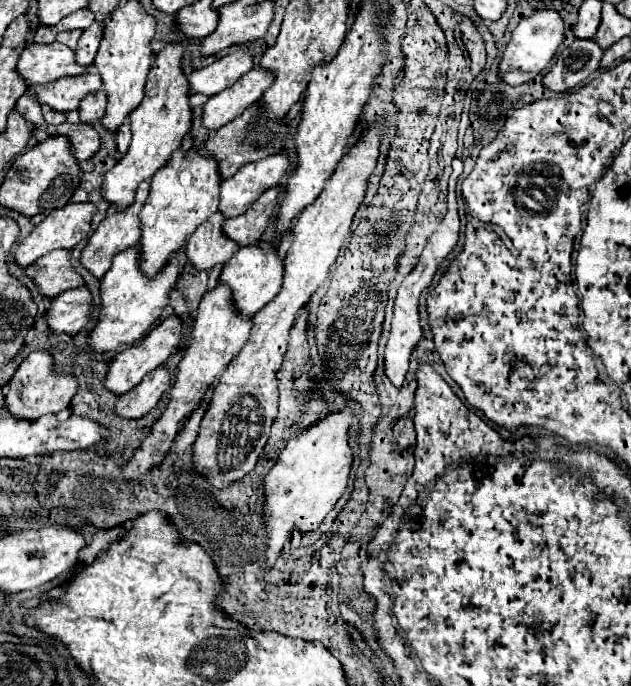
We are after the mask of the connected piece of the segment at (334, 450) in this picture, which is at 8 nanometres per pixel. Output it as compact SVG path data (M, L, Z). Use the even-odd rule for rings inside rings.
M344 406L338 412L328 414L316 424L304 428L296 438L288 440L286 448L280 452L278 462L266 476L266 502L264 520L268 532L268 564L272 566L290 538L290 532L316 530L326 514L334 508L338 498L344 494L352 468L352 448L350 448L350 424L354 412Z

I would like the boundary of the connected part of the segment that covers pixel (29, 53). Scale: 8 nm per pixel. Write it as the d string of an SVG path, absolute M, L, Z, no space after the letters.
M60 42L28 44L20 54L16 70L26 84L46 84L64 76L80 76L90 68L76 62L76 52Z

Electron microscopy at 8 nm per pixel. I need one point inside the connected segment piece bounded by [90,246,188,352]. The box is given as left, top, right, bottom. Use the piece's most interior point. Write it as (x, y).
(131, 303)

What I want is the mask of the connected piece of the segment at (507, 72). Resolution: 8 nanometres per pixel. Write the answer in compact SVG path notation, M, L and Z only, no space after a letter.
M540 10L528 18L522 18L516 30L512 32L512 40L508 42L502 62L500 62L502 80L512 86L518 86L536 78L554 58L558 46L564 40L564 32L566 32L564 20L560 20L560 14L556 10Z

